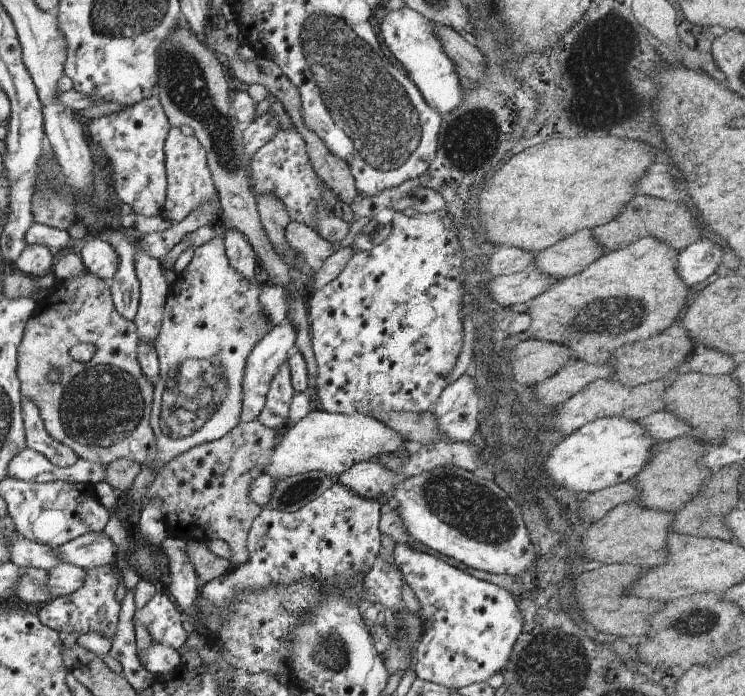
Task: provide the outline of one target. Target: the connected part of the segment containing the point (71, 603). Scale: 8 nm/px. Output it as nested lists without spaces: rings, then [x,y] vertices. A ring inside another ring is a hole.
[[[113,565],[87,569],[83,585],[78,590],[52,599],[40,610],[38,618],[42,624],[58,631],[63,637],[72,632],[85,636],[90,631],[98,632],[102,636],[101,639],[103,638],[103,644],[108,646],[116,634],[118,614],[120,614],[120,603],[114,597],[119,580],[116,579],[113,571]]]

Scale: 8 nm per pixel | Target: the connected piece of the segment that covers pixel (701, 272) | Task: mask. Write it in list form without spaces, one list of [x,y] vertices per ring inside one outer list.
[[[712,240],[696,241],[680,250],[677,273],[689,287],[696,286],[716,272],[726,251]]]

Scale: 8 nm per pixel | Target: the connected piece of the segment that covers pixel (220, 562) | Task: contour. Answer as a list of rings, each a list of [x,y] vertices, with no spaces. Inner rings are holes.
[[[187,541],[187,555],[192,559],[201,586],[228,572],[230,560],[216,556],[206,542]]]

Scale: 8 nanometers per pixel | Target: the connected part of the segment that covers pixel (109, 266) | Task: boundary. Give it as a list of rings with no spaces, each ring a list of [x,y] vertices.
[[[91,234],[88,244],[82,249],[81,262],[88,272],[110,281],[117,273],[119,258],[117,250],[108,241]]]

